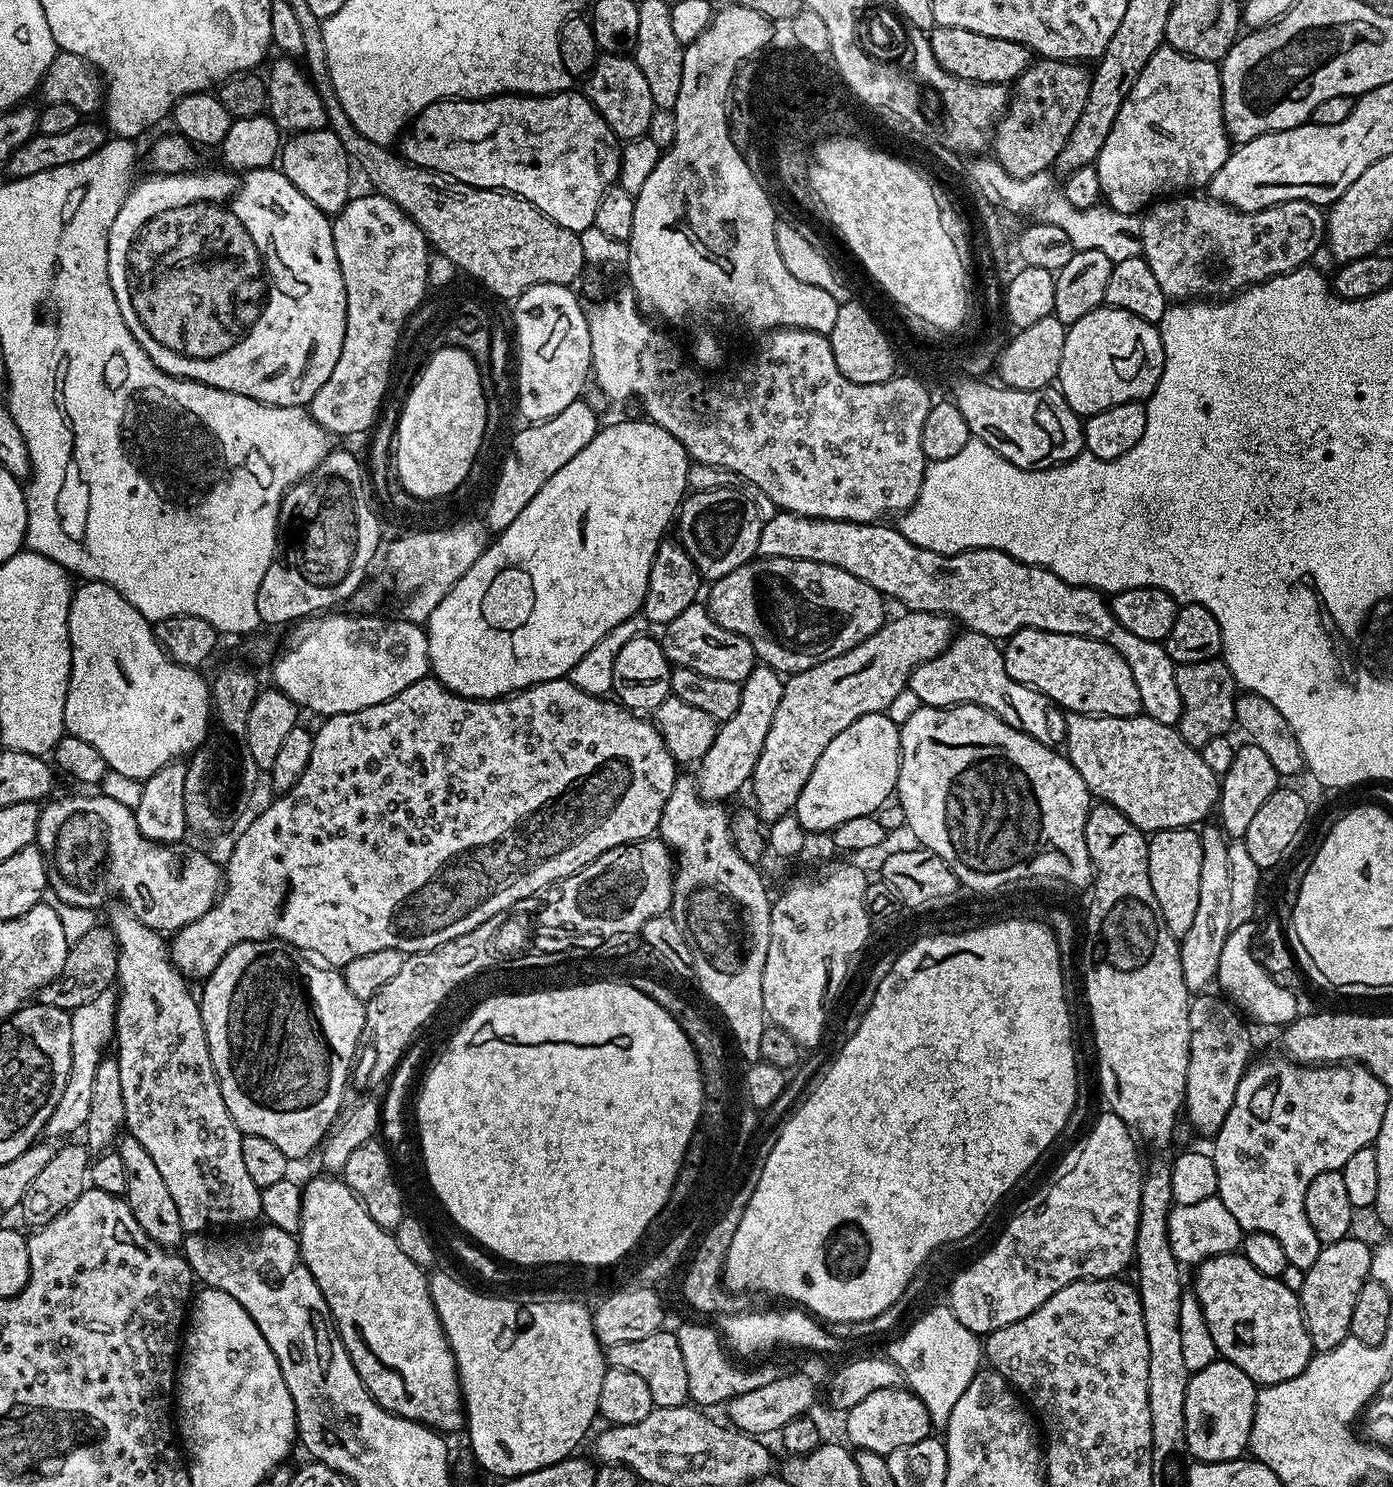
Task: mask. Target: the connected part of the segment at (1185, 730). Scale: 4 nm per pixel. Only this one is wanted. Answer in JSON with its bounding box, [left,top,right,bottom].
[1176,659,1238,750]

